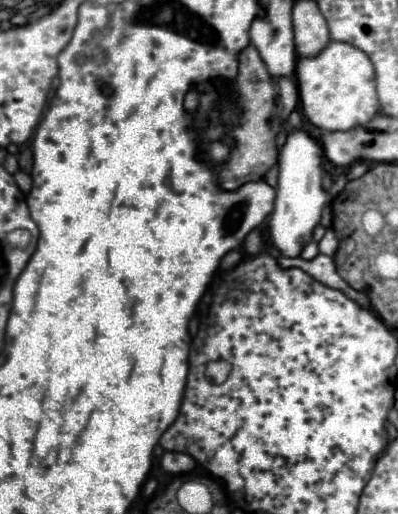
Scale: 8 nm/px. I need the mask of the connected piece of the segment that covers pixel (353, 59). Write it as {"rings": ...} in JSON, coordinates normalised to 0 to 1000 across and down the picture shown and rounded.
{"rings":[[[832,80],[802,107],[751,115],[746,161],[766,228],[812,255],[877,255],[927,239],[952,220],[942,134],[927,111],[877,84]]]}

